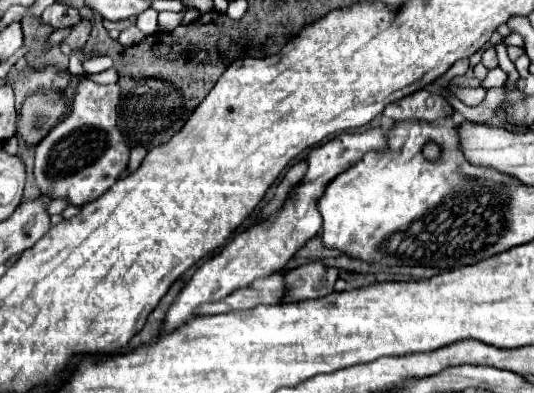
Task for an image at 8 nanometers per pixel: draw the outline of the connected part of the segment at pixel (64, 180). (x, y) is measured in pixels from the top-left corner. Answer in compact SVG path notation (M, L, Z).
M82 79L76 85L70 115L36 147L34 177L42 195L84 207L118 181L130 159L130 147L118 127L120 97L122 91L118 85L98 85L90 79Z

